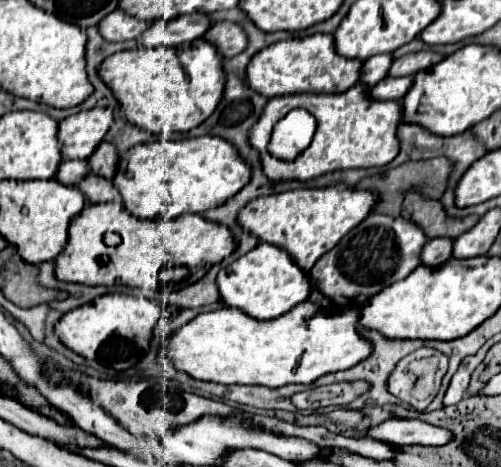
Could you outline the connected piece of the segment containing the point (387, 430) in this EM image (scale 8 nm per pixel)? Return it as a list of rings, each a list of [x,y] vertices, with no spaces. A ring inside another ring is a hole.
[[[392,417],[376,427],[370,427],[366,431],[366,437],[394,447],[406,447],[406,445],[442,447],[450,443],[450,439],[454,439],[454,433],[448,433],[448,429],[442,427],[434,427],[422,419]]]

